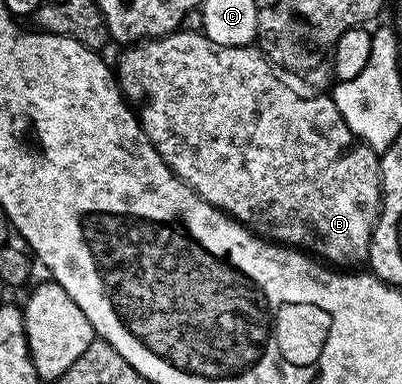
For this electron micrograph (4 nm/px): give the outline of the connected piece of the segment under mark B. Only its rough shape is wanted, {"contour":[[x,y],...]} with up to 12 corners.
{"contour":[[126,47],[163,162],[250,232],[368,261],[378,153],[260,48]]}

